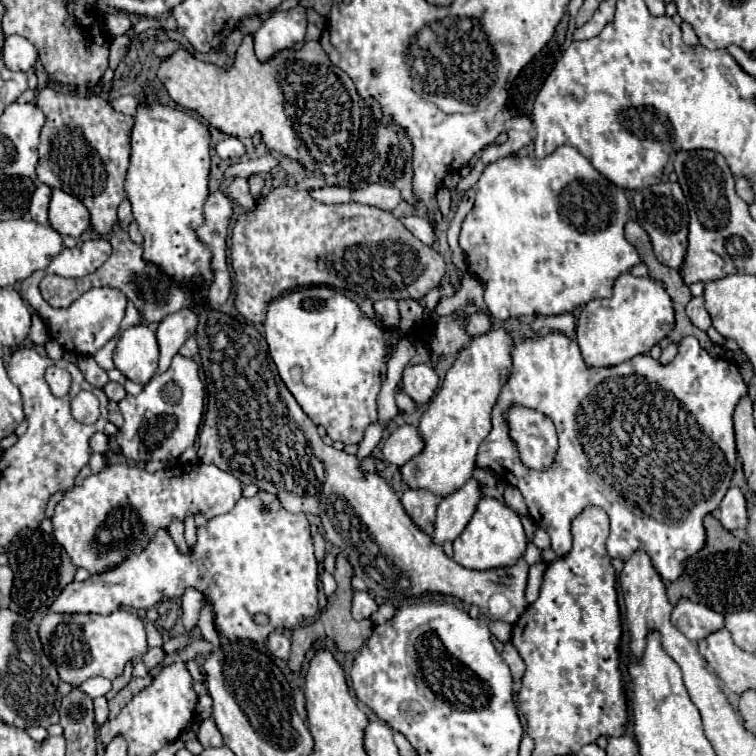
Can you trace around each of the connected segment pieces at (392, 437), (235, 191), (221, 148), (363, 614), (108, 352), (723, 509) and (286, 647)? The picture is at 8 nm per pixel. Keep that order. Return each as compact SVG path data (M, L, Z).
M400 425L392 429L382 445L382 459L386 463L402 467L424 449L424 441L414 425Z
M236 177L230 185L228 185L228 197L232 197L232 201L240 203L244 207L244 211L252 211L254 209L254 199L250 195L250 189L248 189L248 181L242 179L242 177Z
M226 137L224 141L220 141L220 143L216 145L216 153L218 153L218 157L222 157L222 159L230 159L230 157L242 157L242 155L246 153L246 149L244 149L244 145L242 145L240 139L236 139L236 137Z
M362 591L354 593L354 601L352 601L352 617L354 619L368 619L376 609L378 609L378 605L368 593L362 593Z
M110 341L110 343L106 343L96 355L94 355L94 359L96 359L96 363L102 367L102 369L106 369L106 371L110 371L112 367L114 367L113 362L113 353L114 347L116 347L116 341Z
M730 487L724 499L720 501L720 523L724 529L734 531L734 529L744 529L748 523L746 515L746 499L744 493L738 487Z
M282 631L270 633L268 639L266 639L266 645L268 645L272 655L276 655L276 657L280 657L284 661L288 659L288 655L290 655L290 639Z

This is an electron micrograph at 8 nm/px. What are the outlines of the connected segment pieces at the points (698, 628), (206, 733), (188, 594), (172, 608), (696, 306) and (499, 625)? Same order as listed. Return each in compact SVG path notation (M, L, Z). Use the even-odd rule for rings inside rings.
M680 599L672 609L672 625L678 627L690 641L700 641L724 627L724 615L712 611L706 605Z
M210 717L202 719L202 723L200 723L198 741L200 741L206 749L208 749L208 747L220 747L220 745L222 745L222 735L220 735L220 731L216 729L216 723L214 723Z
M186 589L180 599L182 599L182 611L184 611L184 625L186 625L186 629L192 629L194 623L198 621L198 615L200 615L206 599L198 589Z
M164 601L164 603L158 605L158 611L160 611L160 617L156 621L156 627L170 631L174 627L176 619L178 619L178 611L180 611L178 603L176 601Z
M692 297L692 301L690 301L688 307L686 307L686 313L688 313L690 321L692 321L698 329L706 331L706 329L710 327L710 315L708 315L708 311L704 309L704 299L702 299L702 297Z
M490 621L490 631L494 633L494 637L502 643L508 643L510 641L510 635L512 635L512 625L508 623L502 623L502 621Z

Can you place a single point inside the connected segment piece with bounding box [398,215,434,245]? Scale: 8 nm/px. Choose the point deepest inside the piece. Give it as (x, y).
(418, 226)

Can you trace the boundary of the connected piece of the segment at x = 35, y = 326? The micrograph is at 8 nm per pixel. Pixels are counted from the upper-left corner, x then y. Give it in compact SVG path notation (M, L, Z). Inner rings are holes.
M32 313L32 327L30 327L30 341L34 343L34 345L46 345L48 341L50 341L50 335L46 333L48 329L46 329L46 325L44 325L44 321L36 315L36 313Z

